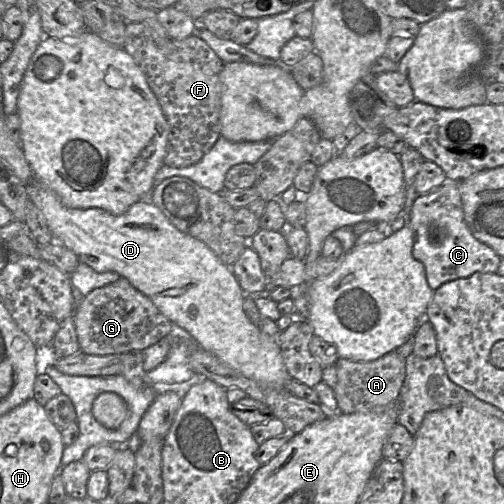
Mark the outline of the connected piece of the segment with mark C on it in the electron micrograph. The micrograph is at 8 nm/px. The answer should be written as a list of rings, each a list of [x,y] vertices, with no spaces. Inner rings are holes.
[[[446,181],[438,189],[418,196],[409,215],[409,224],[415,234],[413,256],[424,265],[428,285],[433,291],[446,282],[470,277],[476,272],[497,272],[501,257],[491,247],[477,240],[470,231],[465,221],[459,183]]]

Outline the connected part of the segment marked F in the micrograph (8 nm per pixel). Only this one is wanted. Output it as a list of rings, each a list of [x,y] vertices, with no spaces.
[[[143,23],[125,25],[124,50],[132,56],[155,94],[168,123],[164,165],[183,168],[193,165],[210,151],[220,134],[219,75],[225,63],[198,35],[158,46]]]

